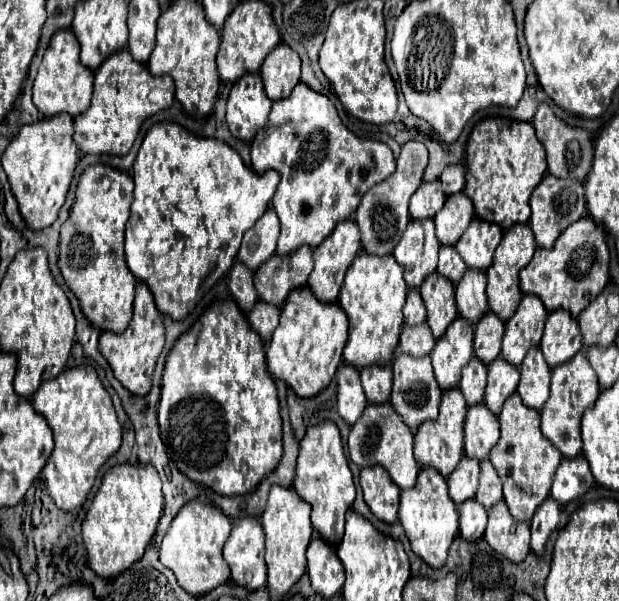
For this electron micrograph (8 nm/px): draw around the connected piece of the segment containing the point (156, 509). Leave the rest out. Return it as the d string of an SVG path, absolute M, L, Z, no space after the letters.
M120 464L108 470L102 478L92 506L82 522L82 540L86 546L88 566L100 578L116 578L142 558L146 546L154 538L162 516L162 486L160 476L150 464Z

